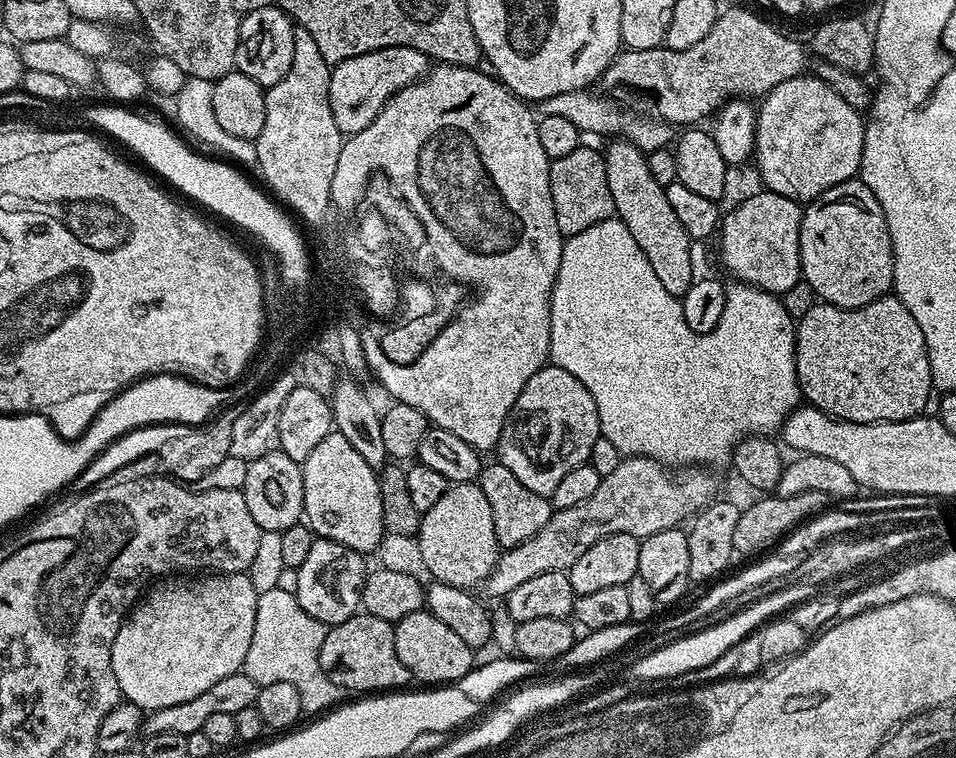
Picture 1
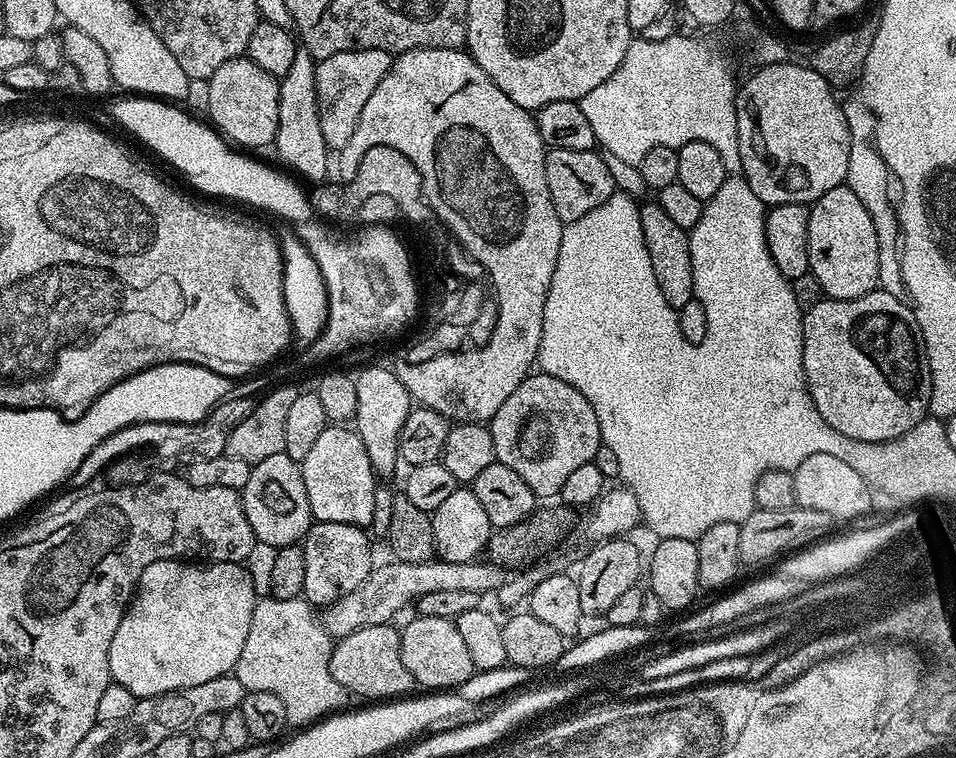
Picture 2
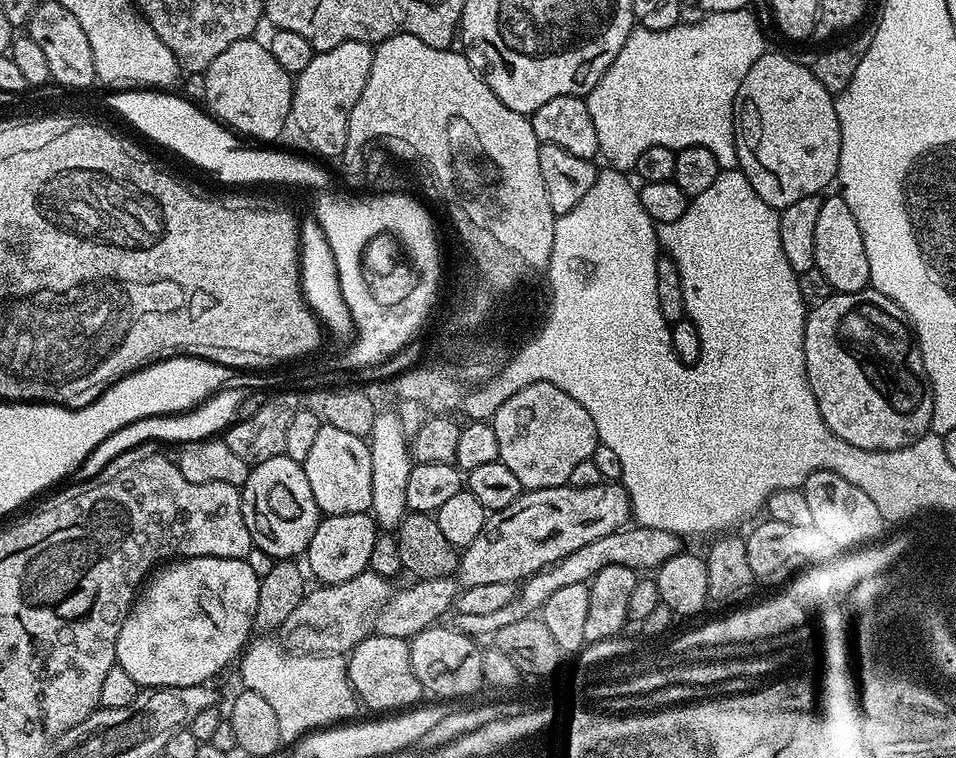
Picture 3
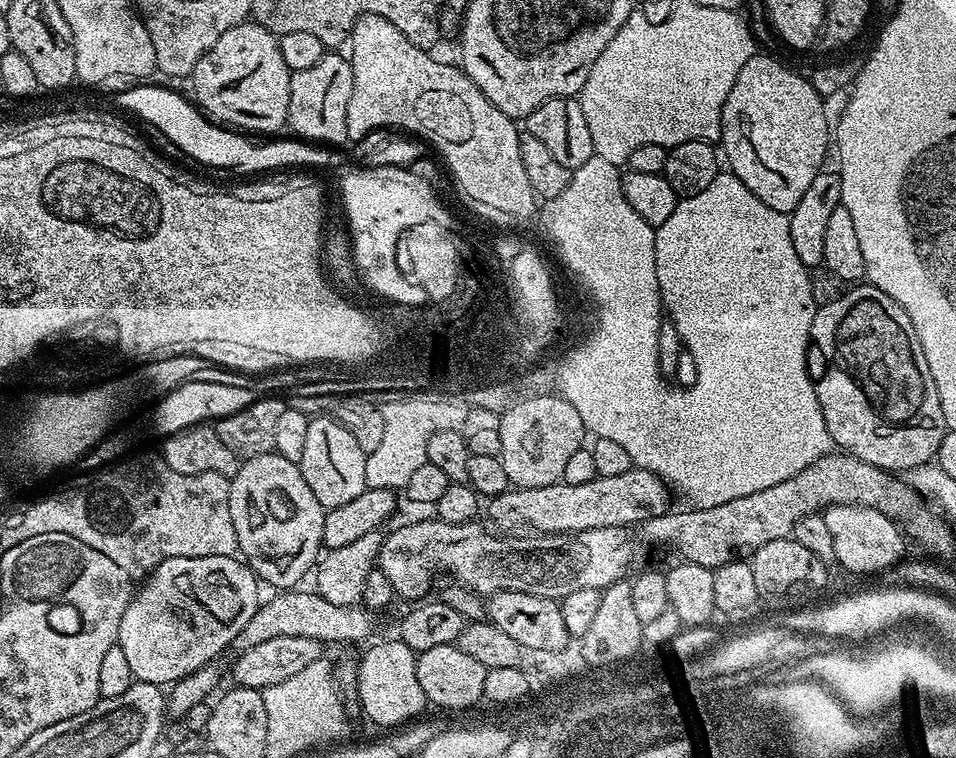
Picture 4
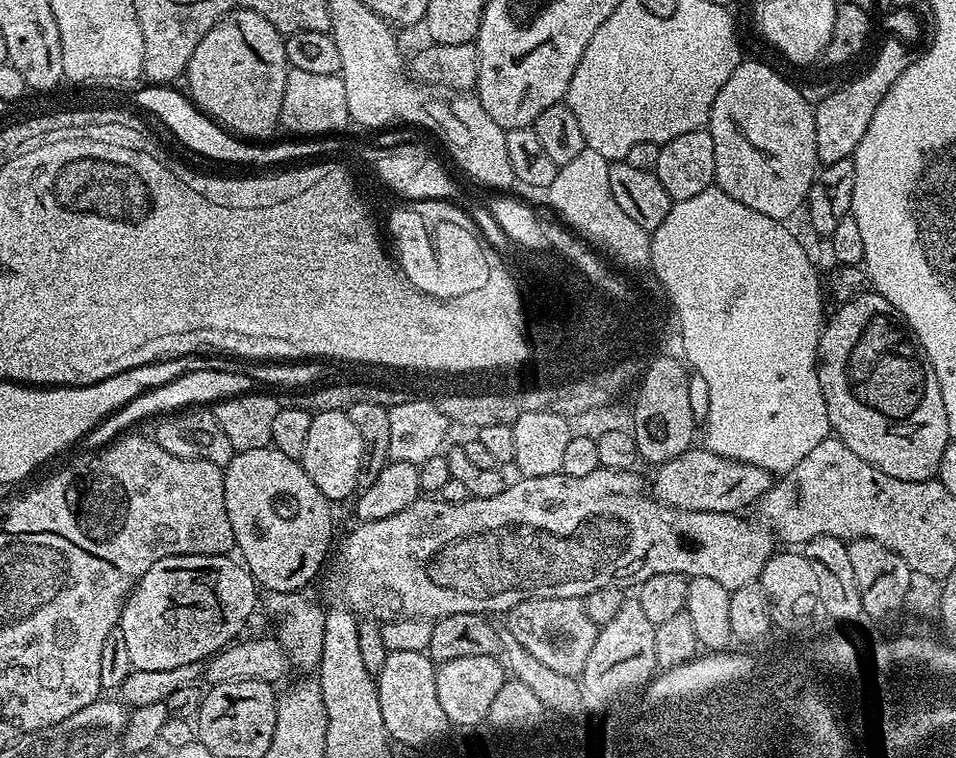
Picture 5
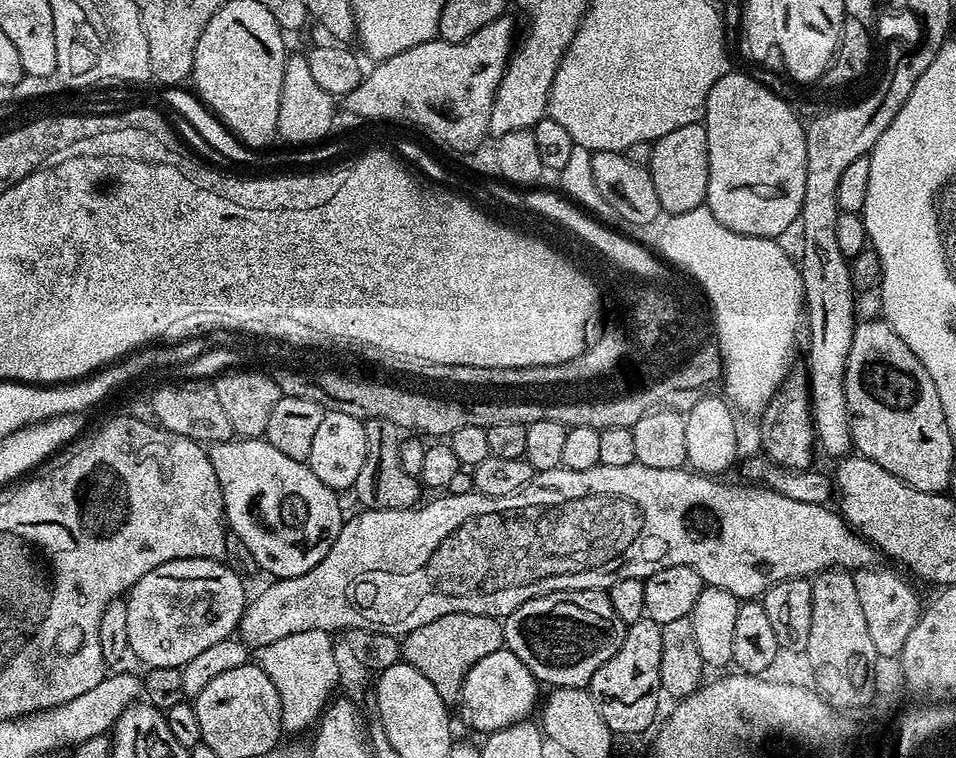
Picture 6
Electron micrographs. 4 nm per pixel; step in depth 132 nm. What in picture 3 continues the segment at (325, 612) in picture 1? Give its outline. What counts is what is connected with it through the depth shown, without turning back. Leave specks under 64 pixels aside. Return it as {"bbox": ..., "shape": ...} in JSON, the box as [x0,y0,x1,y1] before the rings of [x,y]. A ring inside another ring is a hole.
{"bbox":[306,511,378,585],"shape":[[[371,511],[358,514],[324,516],[310,538],[306,553],[306,568],[317,576],[321,585],[350,582],[358,574],[369,571],[371,554],[378,535],[378,525]],[[312,571],[312,572],[311,572]]]}

